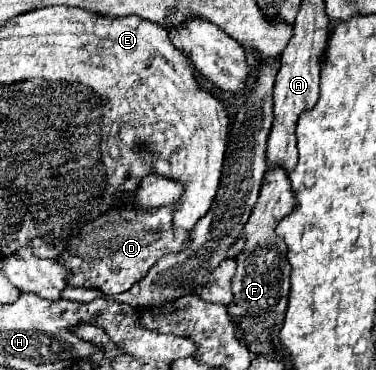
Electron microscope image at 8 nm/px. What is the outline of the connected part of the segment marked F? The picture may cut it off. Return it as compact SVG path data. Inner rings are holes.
M271 169L265 175L257 205L245 225L245 247L235 257L237 271L233 275L233 301L227 305L227 313L237 319L237 329L243 333L239 339L249 345L261 337L269 327L279 327L283 313L287 309L289 295L289 263L287 249L281 237L275 235L275 225L281 221L295 205L295 197L289 185L289 177L283 169Z

